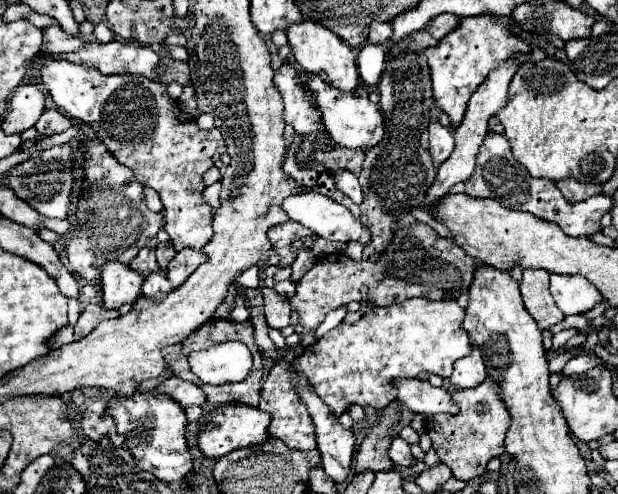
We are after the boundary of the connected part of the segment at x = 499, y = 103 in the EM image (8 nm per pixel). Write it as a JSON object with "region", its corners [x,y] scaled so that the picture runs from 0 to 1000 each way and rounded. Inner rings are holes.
{"region":[[[859,89],[862,105],[859,109],[850,109],[850,113],[833,113],[830,121],[820,121],[817,130],[811,130],[804,142],[798,142],[788,162],[769,182],[769,190],[762,194],[759,202],[759,215],[756,215],[756,227],[752,227],[752,239],[746,247],[743,259],[733,263],[733,275],[736,275],[736,304],[733,312],[710,336],[707,344],[707,360],[704,368],[697,372],[697,381],[691,385],[691,405],[688,405],[688,417],[697,421],[704,409],[710,409],[720,393],[727,393],[727,381],[736,377],[739,368],[752,368],[765,348],[769,348],[769,324],[772,324],[772,308],[775,308],[775,296],[788,271],[788,247],[794,235],[804,231],[804,223],[811,223],[817,211],[820,211],[820,174],[827,166],[827,158],[833,154],[837,138],[843,126],[850,121],[879,121],[885,117],[888,109],[882,101],[875,101],[869,89]]]}

